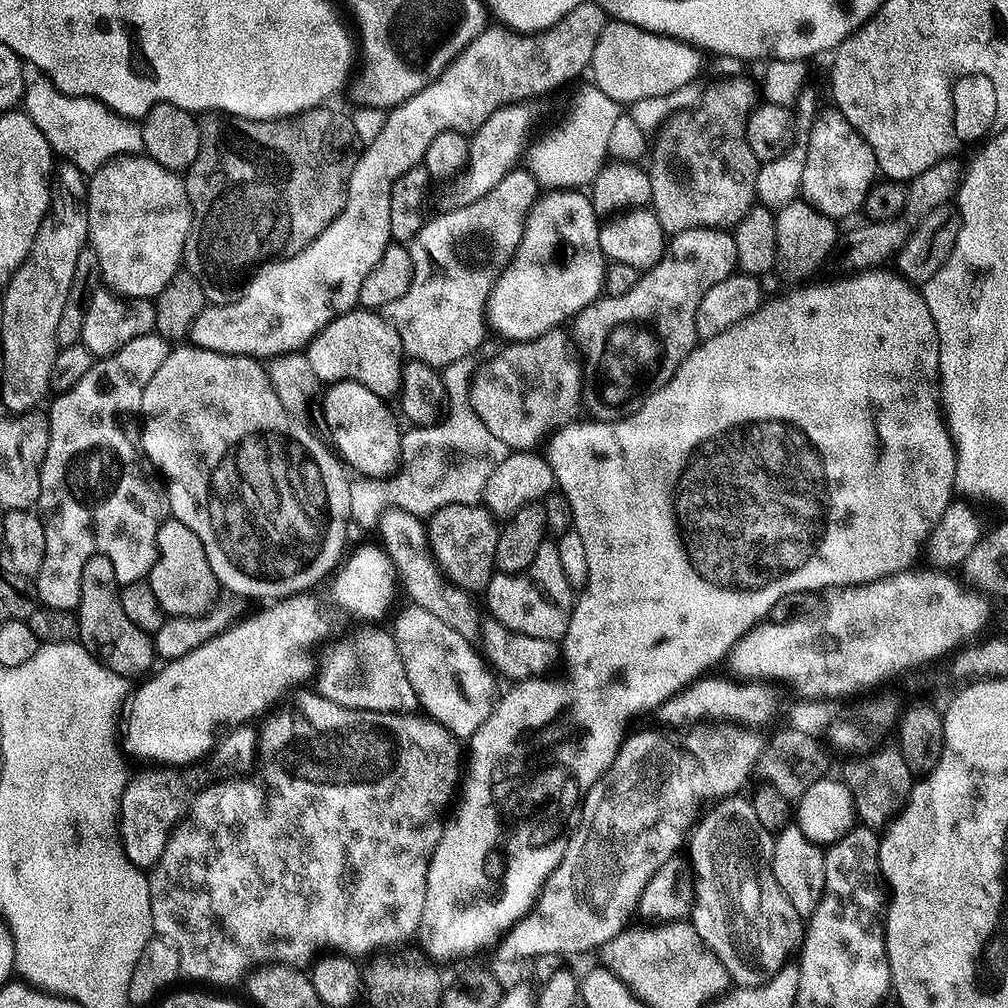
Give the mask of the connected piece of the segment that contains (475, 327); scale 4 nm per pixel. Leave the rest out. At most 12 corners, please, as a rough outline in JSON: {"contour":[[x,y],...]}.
{"contour":[[527,170],[425,219],[382,310],[430,367],[473,355],[538,185]]}

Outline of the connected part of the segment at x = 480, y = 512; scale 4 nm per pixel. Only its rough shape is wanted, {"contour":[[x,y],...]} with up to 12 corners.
{"contour":[[479,503],[427,517],[432,558],[465,592],[496,572],[500,528]]}

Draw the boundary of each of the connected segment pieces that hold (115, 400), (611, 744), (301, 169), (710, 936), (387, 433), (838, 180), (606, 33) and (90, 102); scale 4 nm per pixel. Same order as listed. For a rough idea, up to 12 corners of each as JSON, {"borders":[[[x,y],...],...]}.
{"borders":[[[169,341],[126,342],[47,409],[45,608],[82,566],[154,566],[165,485],[128,431]],[[808,282],[547,437],[588,582],[426,874],[540,897],[643,712],[911,569],[956,446],[923,291]],[[351,115],[199,117],[182,264],[205,301],[348,201]],[[751,799],[686,840],[690,923],[737,985],[774,978],[805,921]],[[349,380],[327,385],[324,424],[361,477],[392,476],[402,428]],[[832,106],[806,139],[803,199],[837,222],[878,180],[874,150]],[[604,25],[593,85],[621,105],[693,81],[701,51]],[[47,76],[22,110],[61,161],[85,174],[143,153],[142,130]]]}

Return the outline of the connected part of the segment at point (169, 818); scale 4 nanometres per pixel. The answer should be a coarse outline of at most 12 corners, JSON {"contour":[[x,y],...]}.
{"contour":[[175,771],[140,772],[120,799],[120,841],[139,868],[184,819]]}

